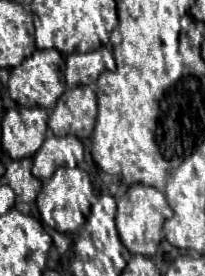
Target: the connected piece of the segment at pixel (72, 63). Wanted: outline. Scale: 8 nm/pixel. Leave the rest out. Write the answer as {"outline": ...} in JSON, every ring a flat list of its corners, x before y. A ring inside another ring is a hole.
{"outline":[[102,46,88,53,72,53,66,57,65,63,64,75,68,87,90,85,92,81,98,79,102,71,116,70,116,62,108,46]]}

